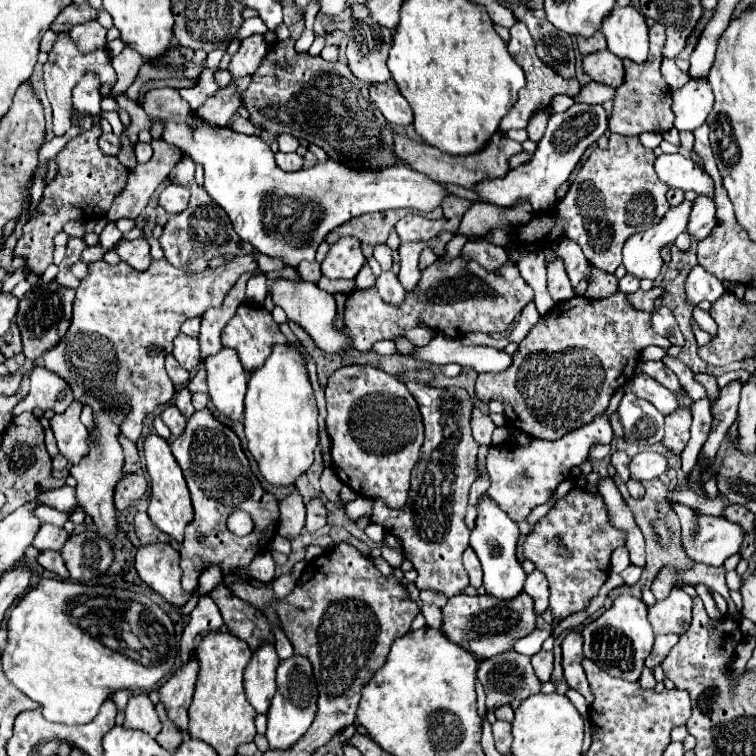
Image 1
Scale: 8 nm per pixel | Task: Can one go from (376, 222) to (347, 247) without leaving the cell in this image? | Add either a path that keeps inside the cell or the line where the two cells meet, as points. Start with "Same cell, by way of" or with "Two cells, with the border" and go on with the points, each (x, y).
Two cells, with the border (329, 245), (335, 244), (337, 242), (337, 239), (346, 236), (353, 236), (356, 240), (360, 241), (360, 246), (363, 255), (367, 259)

